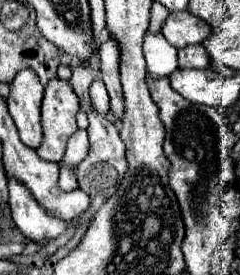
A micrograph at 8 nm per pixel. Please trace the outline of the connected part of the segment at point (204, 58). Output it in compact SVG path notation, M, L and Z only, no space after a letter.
M189 45L179 49L179 67L181 69L207 69L211 67L209 53L203 45Z

